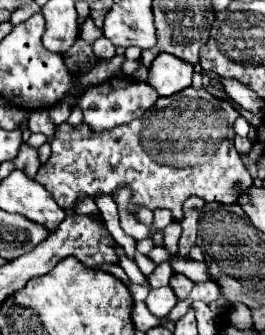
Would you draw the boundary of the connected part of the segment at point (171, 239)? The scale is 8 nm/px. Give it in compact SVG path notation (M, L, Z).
M173 221L171 225L167 225L167 227L163 229L163 237L165 237L163 245L167 247L167 251L177 253L177 241L179 241L179 237L181 237L181 225L179 225L177 221Z

